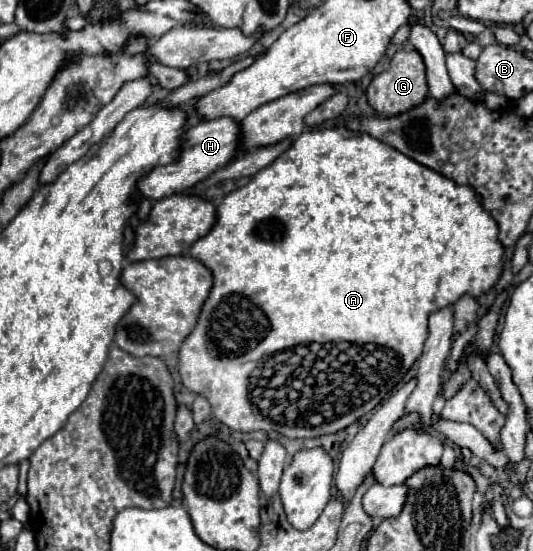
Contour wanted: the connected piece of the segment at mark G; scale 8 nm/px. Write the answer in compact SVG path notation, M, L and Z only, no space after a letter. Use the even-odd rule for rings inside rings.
M398 50L392 60L390 68L386 72L380 72L370 82L366 96L368 104L380 114L380 116L396 116L400 112L406 112L408 108L414 108L416 104L422 104L428 94L426 84L426 72L424 72L424 60L416 50Z

